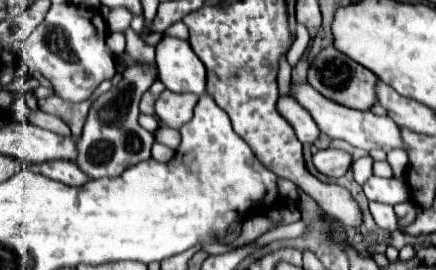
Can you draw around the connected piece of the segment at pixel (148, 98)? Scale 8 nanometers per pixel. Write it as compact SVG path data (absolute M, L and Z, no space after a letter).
M156 81L156 83L142 95L142 101L140 101L140 111L146 113L146 115L152 115L152 117L158 121L158 129L164 127L164 123L158 119L158 115L156 115L156 111L154 111L154 103L156 103L158 95L160 95L164 89L166 89L166 87L164 87L160 81Z

